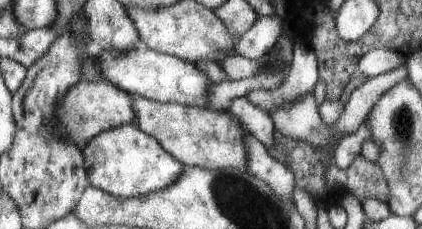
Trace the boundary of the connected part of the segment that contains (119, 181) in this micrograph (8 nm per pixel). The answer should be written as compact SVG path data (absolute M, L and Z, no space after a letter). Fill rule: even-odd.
M133 123L99 133L81 148L81 152L90 184L119 198L161 190L175 182L185 168L184 164L165 152L154 138L141 132Z

